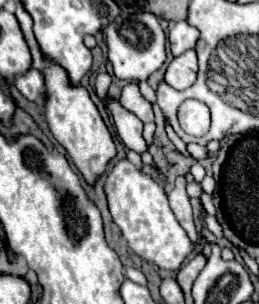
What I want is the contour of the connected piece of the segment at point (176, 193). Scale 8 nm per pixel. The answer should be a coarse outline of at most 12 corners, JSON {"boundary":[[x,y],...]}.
{"boundary":[[176,178],[170,206],[190,240],[198,240],[186,180]]}

